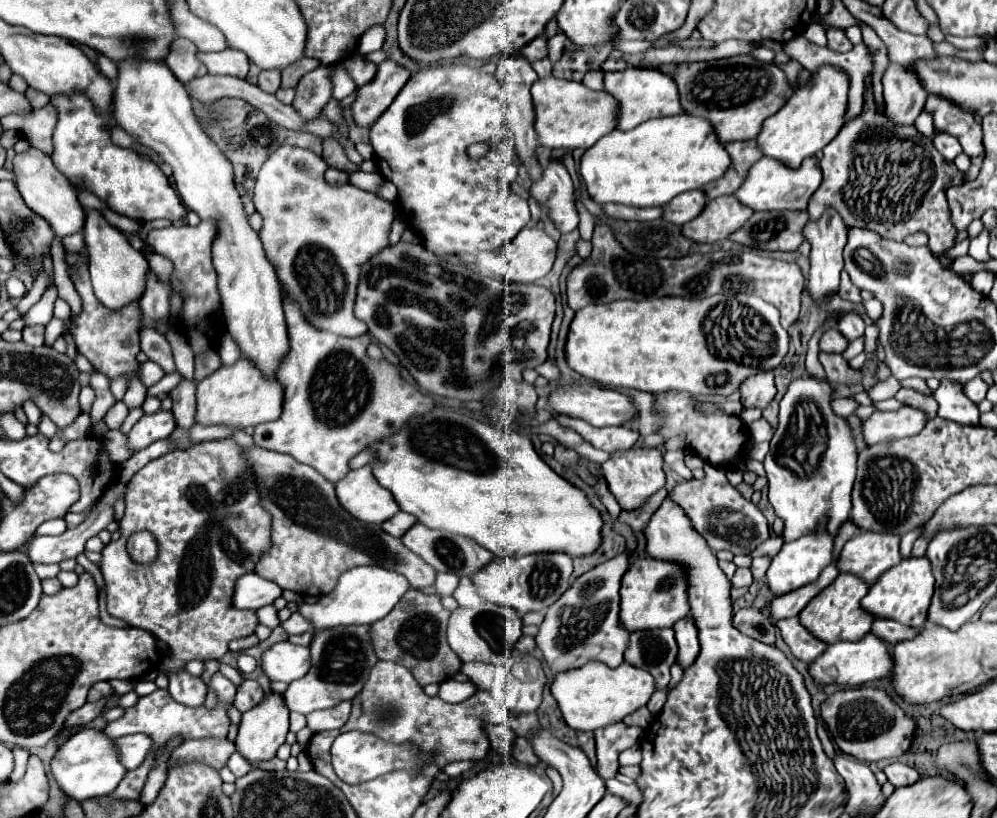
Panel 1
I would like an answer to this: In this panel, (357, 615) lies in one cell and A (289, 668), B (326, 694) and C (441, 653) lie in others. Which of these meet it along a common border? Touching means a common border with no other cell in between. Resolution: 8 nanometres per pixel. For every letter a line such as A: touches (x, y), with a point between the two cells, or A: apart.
A: apart
B: touches (342, 624)
C: touches (392, 610)

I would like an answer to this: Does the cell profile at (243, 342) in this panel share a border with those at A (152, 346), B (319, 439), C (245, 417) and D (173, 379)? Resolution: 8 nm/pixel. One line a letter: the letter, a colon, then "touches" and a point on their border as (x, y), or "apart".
A: apart
B: touches (287, 336)
C: touches (257, 369)
D: apart

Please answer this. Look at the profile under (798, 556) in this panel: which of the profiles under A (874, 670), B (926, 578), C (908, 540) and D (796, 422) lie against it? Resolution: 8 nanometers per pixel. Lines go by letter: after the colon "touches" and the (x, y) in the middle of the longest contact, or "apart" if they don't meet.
A: apart
B: apart
C: apart
D: touches (803, 535)

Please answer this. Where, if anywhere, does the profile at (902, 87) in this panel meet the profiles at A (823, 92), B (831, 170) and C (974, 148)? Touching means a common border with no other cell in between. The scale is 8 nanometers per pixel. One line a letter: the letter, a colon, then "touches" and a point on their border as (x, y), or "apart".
A: apart
B: touches (896, 121)
C: touches (925, 101)

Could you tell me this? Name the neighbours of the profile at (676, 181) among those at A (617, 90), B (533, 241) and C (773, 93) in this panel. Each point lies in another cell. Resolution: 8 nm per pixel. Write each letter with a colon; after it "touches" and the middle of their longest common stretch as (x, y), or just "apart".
A: touches (647, 121)
B: apart
C: touches (709, 122)

